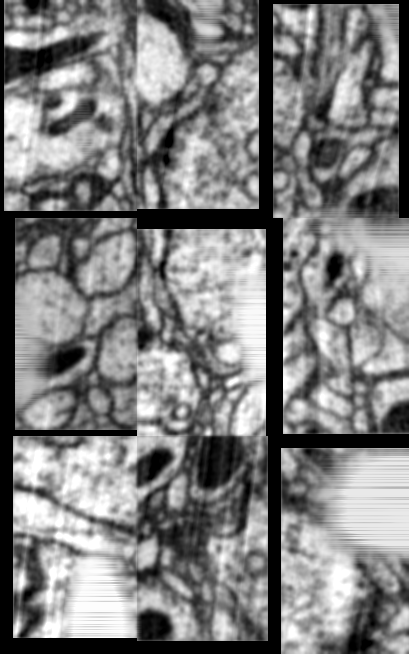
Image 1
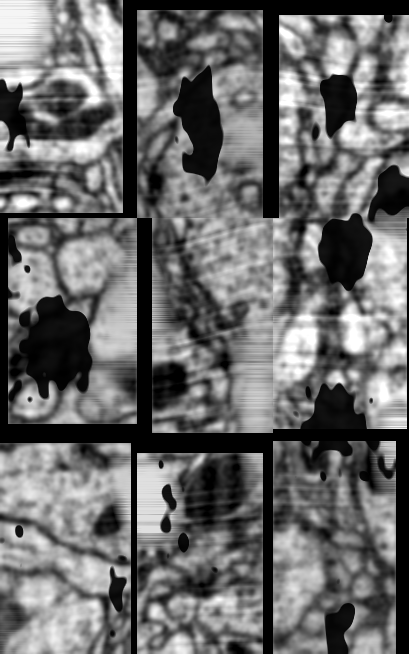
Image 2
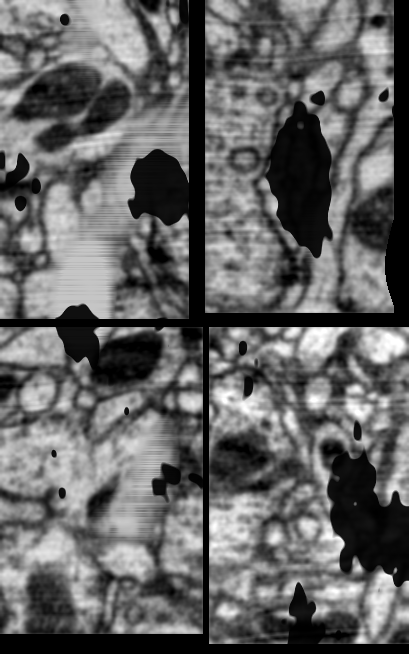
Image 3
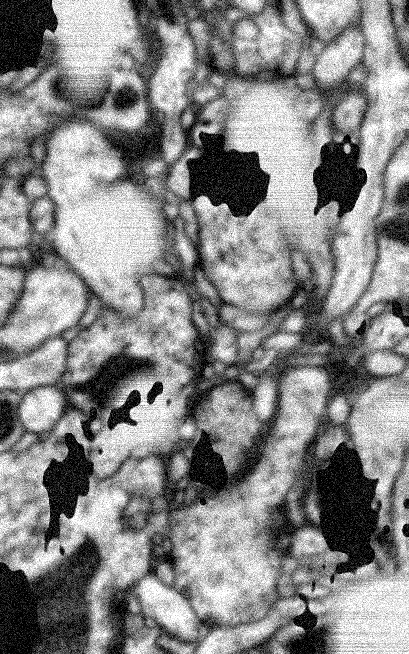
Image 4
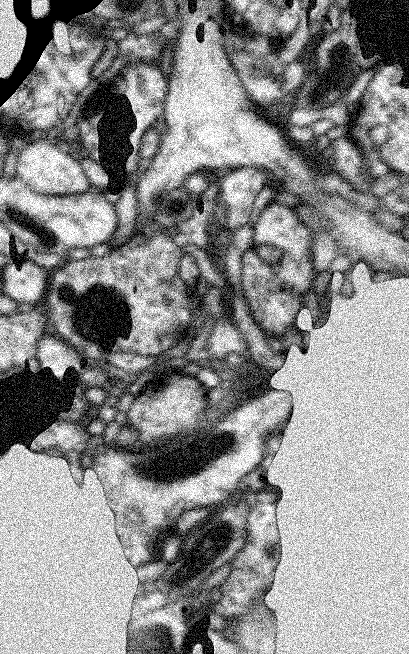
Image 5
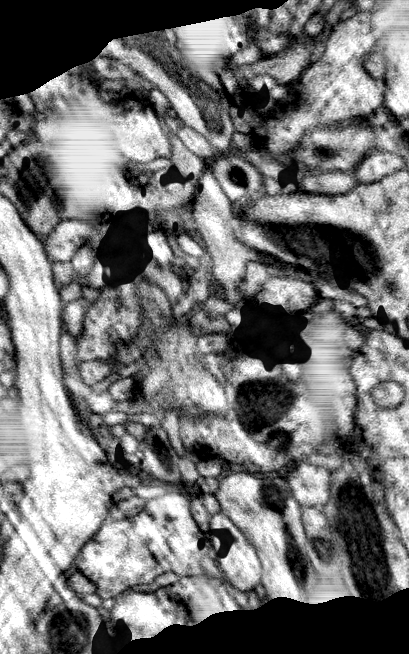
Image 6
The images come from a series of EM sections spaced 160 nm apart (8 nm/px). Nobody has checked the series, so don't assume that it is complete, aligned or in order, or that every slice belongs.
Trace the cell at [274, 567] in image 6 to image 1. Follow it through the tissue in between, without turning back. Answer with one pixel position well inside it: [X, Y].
[111, 262]

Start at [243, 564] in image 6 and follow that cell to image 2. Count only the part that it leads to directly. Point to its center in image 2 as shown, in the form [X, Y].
[28, 278]

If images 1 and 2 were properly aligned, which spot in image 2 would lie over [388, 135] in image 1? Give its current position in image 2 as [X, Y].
[408, 147]

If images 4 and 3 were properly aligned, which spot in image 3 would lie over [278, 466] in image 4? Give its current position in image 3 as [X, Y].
[294, 456]

